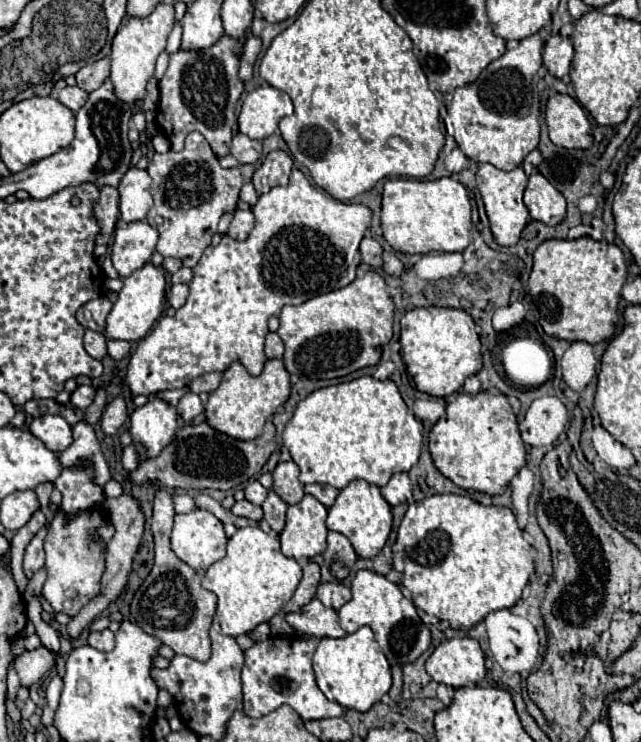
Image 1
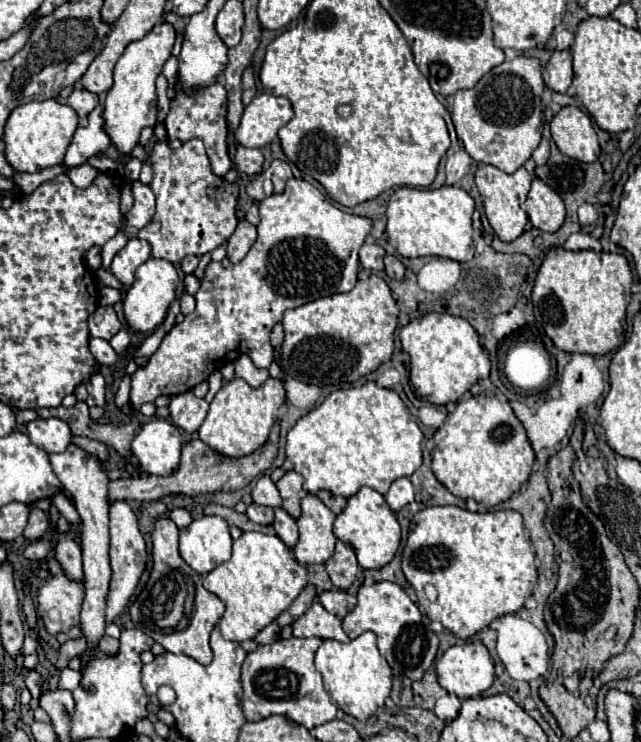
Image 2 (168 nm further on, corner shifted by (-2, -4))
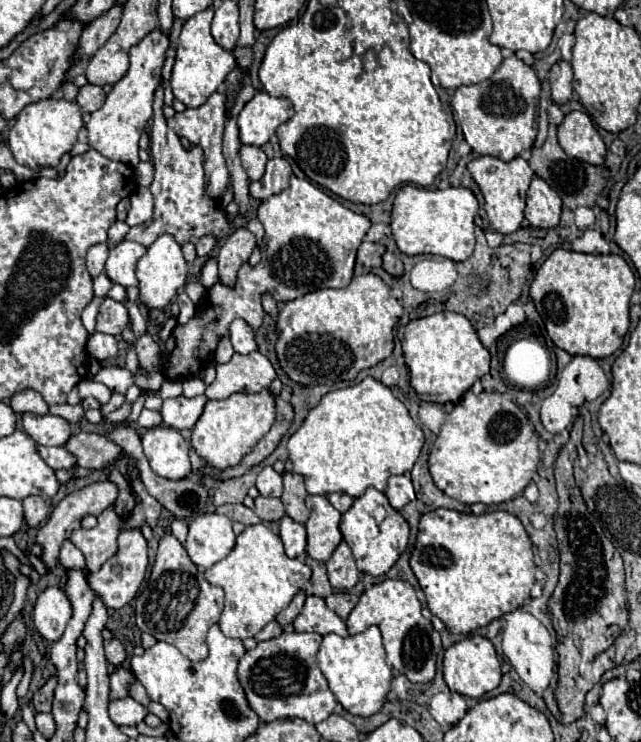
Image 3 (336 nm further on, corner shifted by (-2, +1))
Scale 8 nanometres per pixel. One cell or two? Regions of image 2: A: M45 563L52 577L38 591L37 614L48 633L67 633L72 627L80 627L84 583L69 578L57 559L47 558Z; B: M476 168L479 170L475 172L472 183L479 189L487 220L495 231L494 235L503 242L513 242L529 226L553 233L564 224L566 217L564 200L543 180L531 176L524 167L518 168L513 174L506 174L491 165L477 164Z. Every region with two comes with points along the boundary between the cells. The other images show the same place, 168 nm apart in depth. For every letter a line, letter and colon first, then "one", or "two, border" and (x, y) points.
A: one
B: two, border (533, 177), (523, 201), (523, 209), (529, 220), (529, 225)

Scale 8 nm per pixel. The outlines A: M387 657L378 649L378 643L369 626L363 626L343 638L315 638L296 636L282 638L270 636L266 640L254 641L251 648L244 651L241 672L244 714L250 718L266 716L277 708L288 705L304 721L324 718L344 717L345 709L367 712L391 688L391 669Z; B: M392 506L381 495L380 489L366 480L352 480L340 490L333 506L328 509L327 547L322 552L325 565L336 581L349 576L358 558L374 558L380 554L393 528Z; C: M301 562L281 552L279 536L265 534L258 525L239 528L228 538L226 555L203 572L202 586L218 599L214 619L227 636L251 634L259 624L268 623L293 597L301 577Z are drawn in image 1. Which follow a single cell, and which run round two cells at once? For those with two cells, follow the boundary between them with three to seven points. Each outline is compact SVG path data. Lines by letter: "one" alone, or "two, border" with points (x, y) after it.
A: two, border (320, 639), (311, 658), (311, 666), (316, 684), (328, 699), (336, 701), (344, 709)
B: two, border (328, 531), (342, 533), (348, 539), (358, 557)
C: one

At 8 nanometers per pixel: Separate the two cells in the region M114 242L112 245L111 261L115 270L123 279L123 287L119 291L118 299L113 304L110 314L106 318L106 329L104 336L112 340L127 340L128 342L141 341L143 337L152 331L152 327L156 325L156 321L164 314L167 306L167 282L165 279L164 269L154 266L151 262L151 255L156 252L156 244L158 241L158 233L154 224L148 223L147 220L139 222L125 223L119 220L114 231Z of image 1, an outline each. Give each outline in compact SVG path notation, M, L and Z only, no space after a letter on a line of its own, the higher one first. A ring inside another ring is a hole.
M119 220L114 231L111 261L122 279L143 268L156 252L158 233L147 220L125 223Z
M150 261L123 279L123 287L119 291L118 299L113 304L110 314L106 318L104 336L112 340L141 341L152 331L156 321L164 314L167 306L167 282L164 269L154 266Z

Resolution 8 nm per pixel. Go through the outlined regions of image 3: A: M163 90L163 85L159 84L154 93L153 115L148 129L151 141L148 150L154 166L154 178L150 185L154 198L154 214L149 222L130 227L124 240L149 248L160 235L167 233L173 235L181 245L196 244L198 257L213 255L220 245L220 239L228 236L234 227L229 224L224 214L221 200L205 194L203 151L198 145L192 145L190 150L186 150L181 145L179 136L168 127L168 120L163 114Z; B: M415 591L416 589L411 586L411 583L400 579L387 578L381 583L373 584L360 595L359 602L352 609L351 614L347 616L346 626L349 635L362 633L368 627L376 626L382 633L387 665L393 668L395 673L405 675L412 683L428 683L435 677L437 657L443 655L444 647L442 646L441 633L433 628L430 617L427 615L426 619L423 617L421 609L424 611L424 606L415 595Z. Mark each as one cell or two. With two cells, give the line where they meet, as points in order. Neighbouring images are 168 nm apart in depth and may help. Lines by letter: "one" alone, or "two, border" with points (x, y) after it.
A: two, border (219, 240), (213, 234), (205, 234), (195, 243)
B: one

